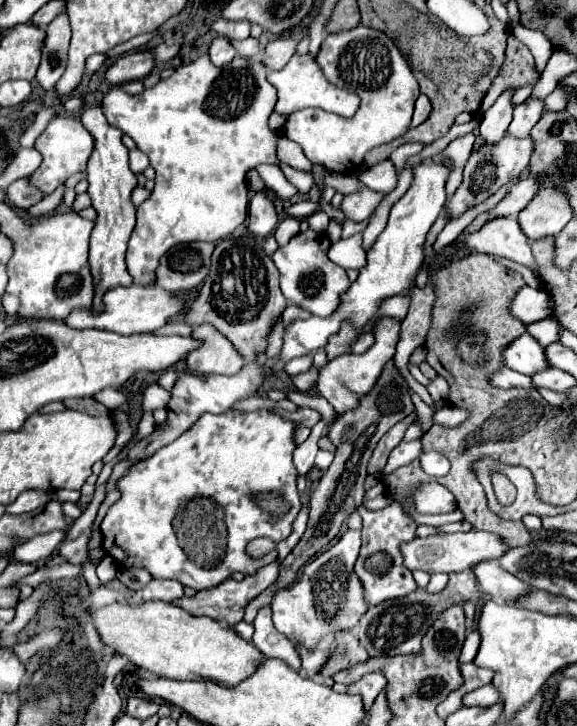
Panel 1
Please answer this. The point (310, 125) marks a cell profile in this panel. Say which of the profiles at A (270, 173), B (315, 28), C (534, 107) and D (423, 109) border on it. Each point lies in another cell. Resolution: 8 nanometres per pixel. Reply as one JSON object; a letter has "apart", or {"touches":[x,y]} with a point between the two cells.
{"A":"apart","B":{"touches":[321,45]},"C":"apart","D":{"touches":[412,110]}}

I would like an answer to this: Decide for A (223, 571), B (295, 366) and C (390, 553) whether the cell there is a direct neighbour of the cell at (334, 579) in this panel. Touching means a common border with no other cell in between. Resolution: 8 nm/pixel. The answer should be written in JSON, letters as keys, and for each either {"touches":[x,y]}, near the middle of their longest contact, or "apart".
{"A":"apart","B":"apart","C":{"touches":[356,573]}}

